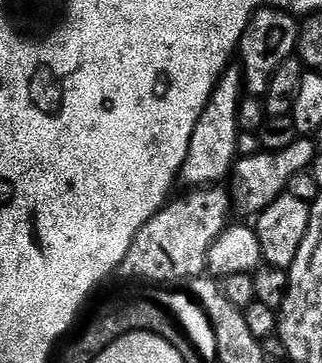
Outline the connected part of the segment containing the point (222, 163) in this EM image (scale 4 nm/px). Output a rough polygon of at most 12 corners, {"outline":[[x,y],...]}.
{"outline":[[230,66],[198,113],[180,179],[223,183],[238,155],[241,67]]}

